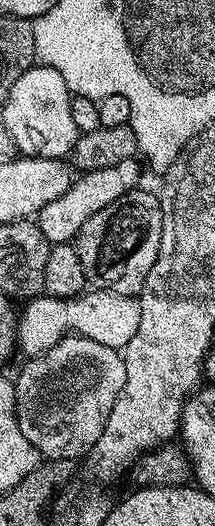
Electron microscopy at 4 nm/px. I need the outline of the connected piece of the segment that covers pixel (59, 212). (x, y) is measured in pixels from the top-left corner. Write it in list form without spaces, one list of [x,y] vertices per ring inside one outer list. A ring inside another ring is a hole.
[[[131,159],[119,162],[115,166],[107,166],[103,170],[91,170],[78,175],[67,194],[59,194],[55,202],[47,202],[47,206],[43,206],[43,210],[37,212],[35,223],[39,226],[43,238],[47,238],[50,245],[70,243],[77,237],[87,218],[91,218],[91,214],[99,214],[103,206],[111,206],[111,202],[123,198],[123,194],[138,187],[137,163],[136,159]]]

